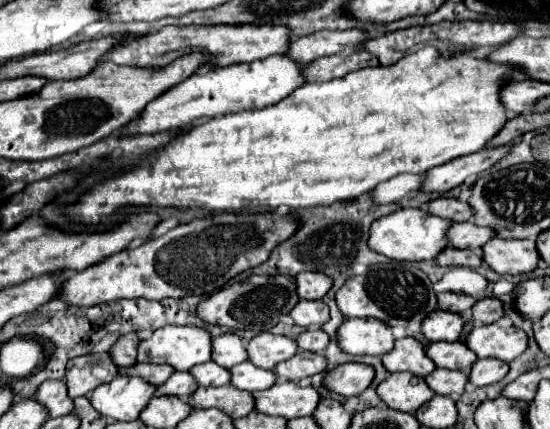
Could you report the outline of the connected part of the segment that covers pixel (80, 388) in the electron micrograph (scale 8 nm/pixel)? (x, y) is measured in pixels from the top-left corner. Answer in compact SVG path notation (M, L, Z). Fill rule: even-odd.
M94 353L94 355L82 355L68 361L66 367L66 387L68 395L74 397L88 397L98 385L112 381L116 375L120 375L120 367L112 361L110 353ZM94 367L98 371L104 371L104 377L94 375Z

